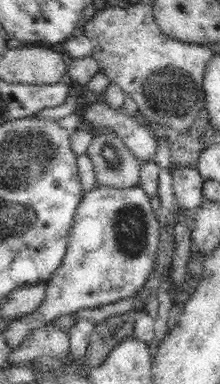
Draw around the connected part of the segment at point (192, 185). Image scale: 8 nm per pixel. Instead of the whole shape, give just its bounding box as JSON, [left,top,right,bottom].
[171,167,204,212]

